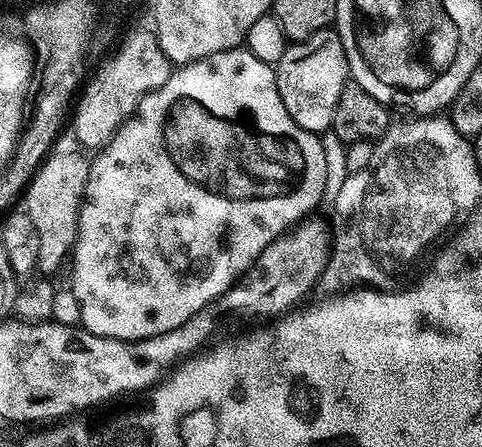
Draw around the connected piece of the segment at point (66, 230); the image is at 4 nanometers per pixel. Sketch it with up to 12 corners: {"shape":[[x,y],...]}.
{"shape":[[50,154],[23,192],[37,271],[55,274],[77,239],[87,174]]}

